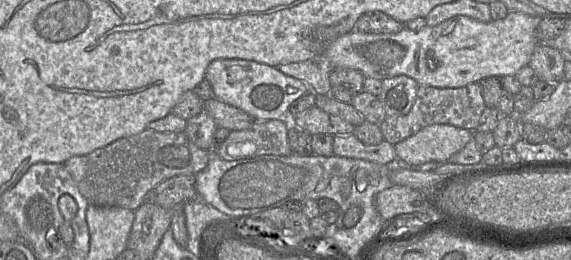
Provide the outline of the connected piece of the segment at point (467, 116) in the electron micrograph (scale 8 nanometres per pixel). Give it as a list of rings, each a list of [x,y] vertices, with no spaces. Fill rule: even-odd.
[[[470,83],[458,88],[437,88],[420,85],[410,111],[405,115],[387,116],[379,125],[384,140],[392,145],[416,134],[422,128],[433,124],[449,124],[475,131],[486,108],[480,83]]]

